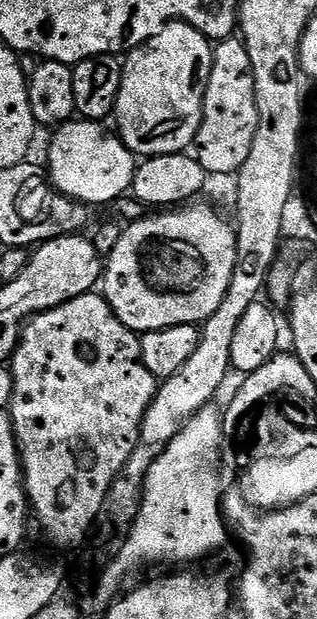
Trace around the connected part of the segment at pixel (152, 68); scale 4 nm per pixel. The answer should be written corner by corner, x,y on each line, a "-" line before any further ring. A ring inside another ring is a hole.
172,22
141,46
127,51
123,59
122,88
118,92
114,111
115,129
124,145
136,156
153,158
159,154
182,154
195,143
196,133
204,111
206,84
210,80
213,43
202,36
190,24

